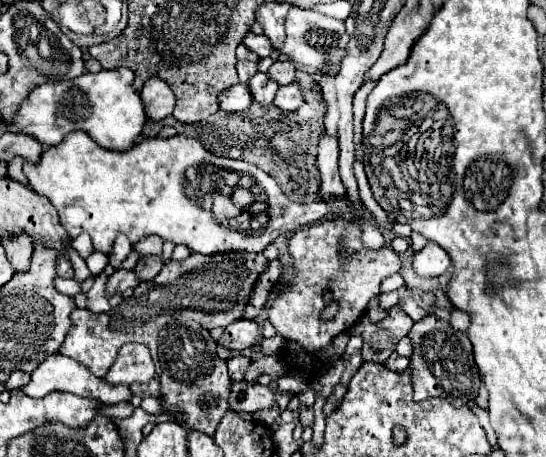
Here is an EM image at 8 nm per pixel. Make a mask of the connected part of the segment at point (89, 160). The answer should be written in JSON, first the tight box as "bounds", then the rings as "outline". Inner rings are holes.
{"bounds":[24,132,334,254],"outline":[[[84,132],[66,134],[56,146],[42,152],[40,162],[24,162],[24,174],[30,180],[30,188],[46,196],[58,210],[60,224],[66,228],[70,238],[80,234],[90,234],[94,248],[108,254],[116,236],[122,232],[132,244],[140,242],[144,236],[158,234],[174,244],[186,244],[192,252],[214,254],[214,252],[262,252],[280,234],[294,230],[304,224],[314,224],[318,220],[334,218],[332,204],[324,200],[298,204],[284,196],[276,180],[262,172],[258,166],[244,160],[230,160],[214,154],[196,154],[202,144],[194,138],[172,136],[172,138],[144,138],[128,152],[112,152],[100,148]],[[212,165],[215,168],[252,174],[260,182],[267,197],[268,226],[260,234],[236,234],[230,226],[224,226],[208,210],[200,210],[194,202],[188,202],[184,194],[184,170],[189,167]]]}

